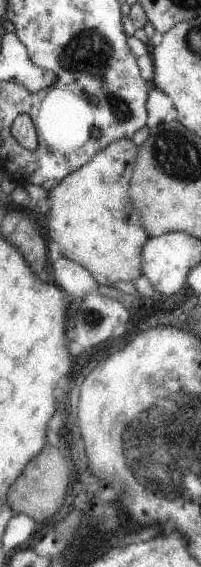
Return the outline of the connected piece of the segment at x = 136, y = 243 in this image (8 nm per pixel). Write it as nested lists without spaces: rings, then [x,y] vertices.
[[[132,139],[113,141],[76,172],[47,190],[51,208],[45,219],[46,235],[59,244],[61,254],[85,267],[98,286],[135,281],[143,273],[143,252],[148,242],[141,211],[131,197],[137,145]]]

